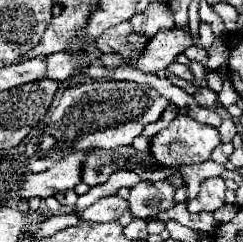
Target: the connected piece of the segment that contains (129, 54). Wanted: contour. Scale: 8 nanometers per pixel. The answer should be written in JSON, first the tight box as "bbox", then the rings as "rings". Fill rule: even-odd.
{"bbox":[95,22,147,58],"rings":[[[121,22],[117,26],[111,26],[111,30],[105,30],[99,36],[99,40],[95,40],[95,46],[103,54],[119,52],[125,58],[135,58],[143,50],[145,42],[147,42],[147,38],[135,34],[129,22]]]}

